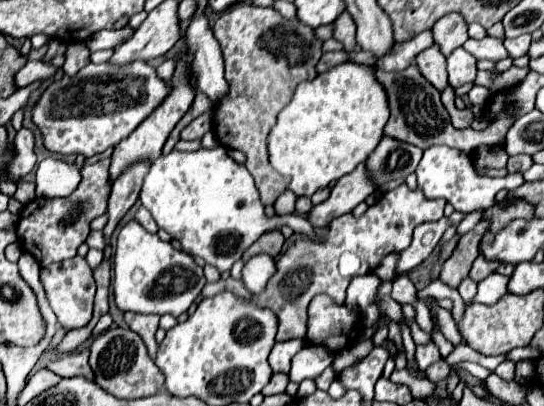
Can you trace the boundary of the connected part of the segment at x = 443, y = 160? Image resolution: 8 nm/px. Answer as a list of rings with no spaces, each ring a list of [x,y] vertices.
[[[428,147],[416,167],[418,175],[418,187],[424,191],[428,199],[446,199],[454,211],[458,213],[472,213],[476,209],[490,209],[492,197],[502,189],[516,189],[524,183],[520,173],[512,173],[502,179],[482,179],[474,173],[472,163],[468,154],[452,147]]]

